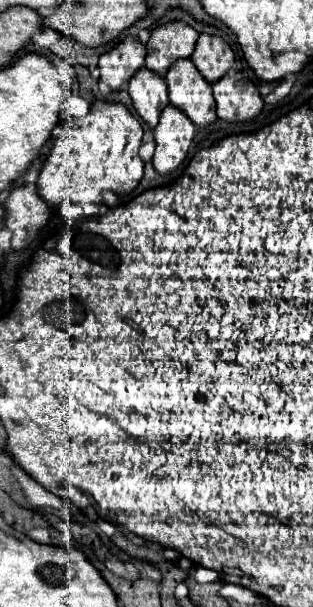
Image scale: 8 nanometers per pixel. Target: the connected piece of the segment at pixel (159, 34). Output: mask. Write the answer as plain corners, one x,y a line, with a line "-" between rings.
180,21
166,23
154,29
150,43
146,47
146,67
158,73
160,77
166,77
168,69
174,65
176,59
188,59
194,53
196,41
198,33

